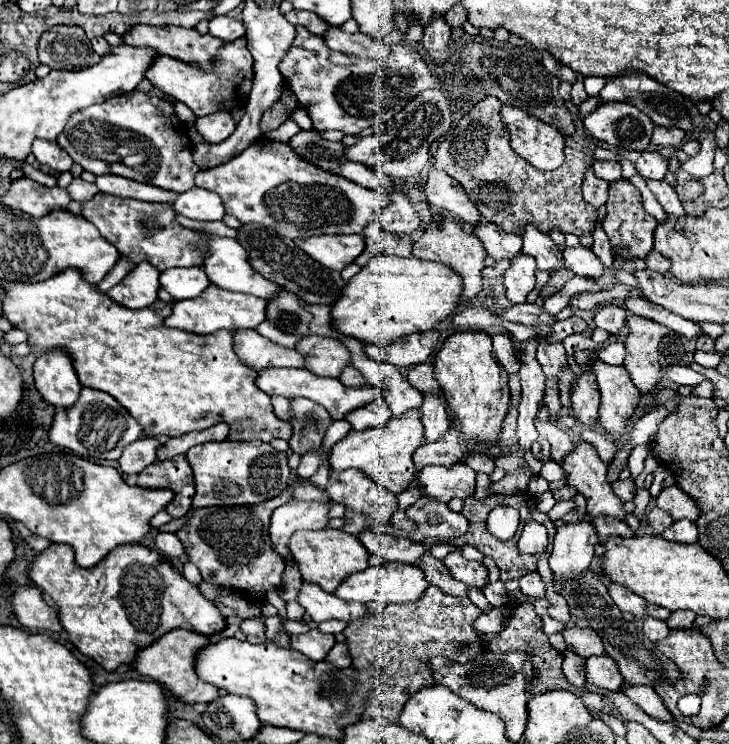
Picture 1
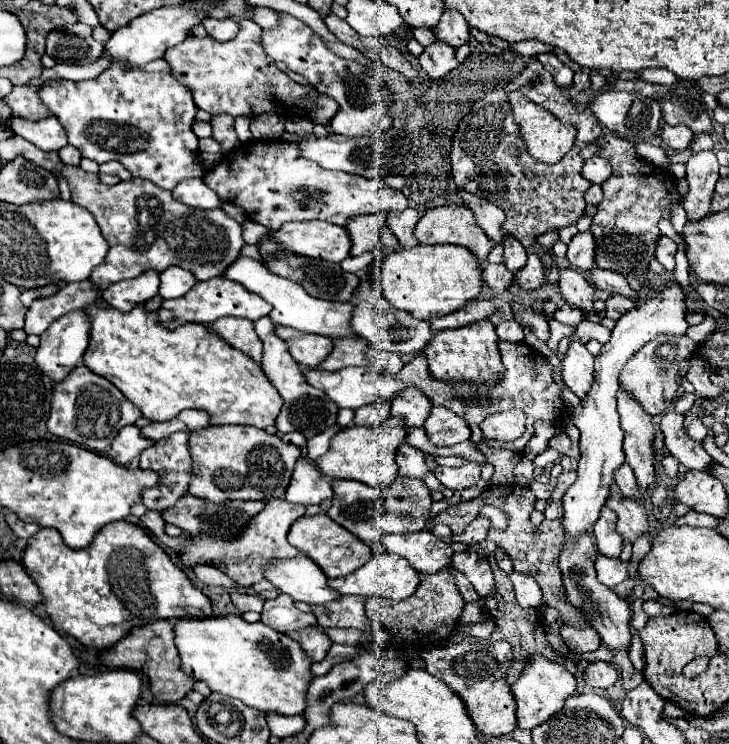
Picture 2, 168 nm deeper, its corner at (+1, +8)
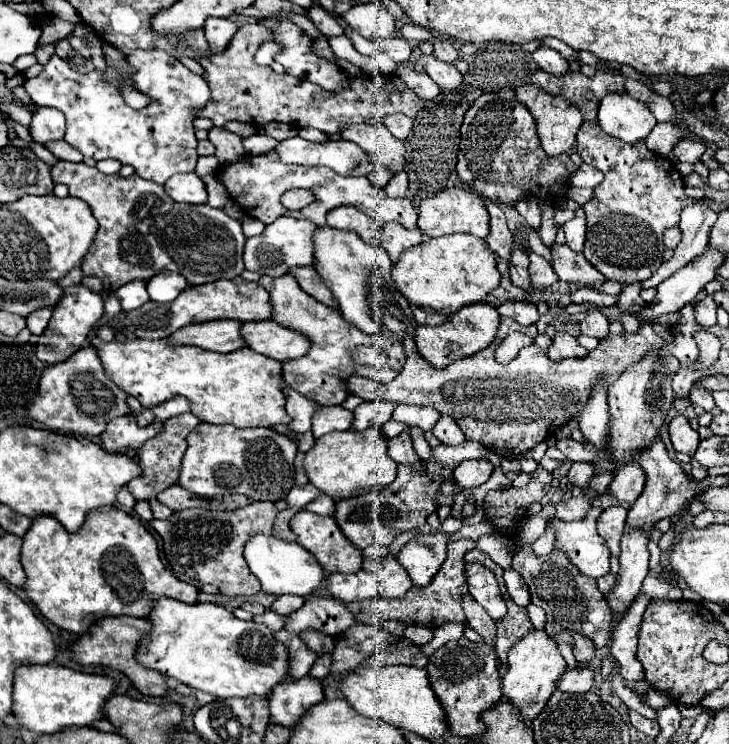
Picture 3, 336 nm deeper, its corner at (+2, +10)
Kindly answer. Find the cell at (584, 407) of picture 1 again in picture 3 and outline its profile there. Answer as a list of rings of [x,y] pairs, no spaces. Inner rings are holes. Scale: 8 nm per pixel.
[[[558,332],[554,338],[552,338],[552,344],[548,346],[546,354],[550,360],[566,360],[566,358],[582,358],[586,356],[586,348],[582,348],[576,338],[572,334],[566,334],[566,332]]]

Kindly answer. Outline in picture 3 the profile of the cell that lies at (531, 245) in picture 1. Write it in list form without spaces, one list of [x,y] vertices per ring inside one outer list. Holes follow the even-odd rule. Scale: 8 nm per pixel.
[[[588,310],[588,316],[580,322],[582,334],[594,336],[596,340],[604,340],[608,336],[608,318],[598,310]]]

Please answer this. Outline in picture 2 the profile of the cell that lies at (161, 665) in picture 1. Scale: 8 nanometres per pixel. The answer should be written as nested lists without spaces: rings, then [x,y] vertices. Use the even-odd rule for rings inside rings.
[[[157,620],[153,624],[135,628],[127,634],[127,638],[123,638],[121,642],[113,644],[111,648],[101,652],[101,660],[103,664],[107,664],[109,668],[129,668],[129,670],[141,670],[149,676],[151,682],[151,692],[159,702],[167,702],[167,704],[175,704],[181,698],[185,698],[193,686],[195,686],[195,678],[191,678],[189,674],[185,674],[181,670],[181,658],[179,652],[175,648],[175,630],[173,630],[173,622],[171,620]]]

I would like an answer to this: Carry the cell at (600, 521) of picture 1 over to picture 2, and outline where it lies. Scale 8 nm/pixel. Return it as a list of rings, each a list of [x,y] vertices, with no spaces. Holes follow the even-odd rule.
[[[605,506],[601,510],[601,516],[595,522],[593,534],[595,534],[595,546],[601,554],[613,556],[613,558],[617,558],[621,554],[623,538],[617,532],[617,518],[615,518],[615,512],[611,508]]]

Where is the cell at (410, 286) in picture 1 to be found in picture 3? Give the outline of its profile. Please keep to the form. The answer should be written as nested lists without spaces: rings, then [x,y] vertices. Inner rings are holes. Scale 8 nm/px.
[[[470,234],[430,238],[410,248],[394,264],[392,276],[410,304],[442,314],[454,314],[466,304],[482,302],[494,288],[498,288],[502,278],[496,268],[496,254],[482,238]]]

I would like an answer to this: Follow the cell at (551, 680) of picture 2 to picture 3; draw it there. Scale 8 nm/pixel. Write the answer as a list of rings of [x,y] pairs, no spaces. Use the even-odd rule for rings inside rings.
[[[530,630],[522,640],[518,640],[508,652],[508,672],[502,678],[502,692],[520,710],[524,720],[534,720],[548,698],[556,690],[556,680],[566,672],[566,662],[556,646],[556,642],[544,630]]]

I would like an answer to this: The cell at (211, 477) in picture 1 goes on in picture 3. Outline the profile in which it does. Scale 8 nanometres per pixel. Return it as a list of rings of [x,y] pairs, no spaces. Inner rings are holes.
[[[200,422],[188,434],[188,450],[182,458],[178,484],[188,492],[214,498],[224,494],[244,494],[250,500],[276,502],[286,498],[294,486],[296,444],[276,434],[272,428],[234,428]]]

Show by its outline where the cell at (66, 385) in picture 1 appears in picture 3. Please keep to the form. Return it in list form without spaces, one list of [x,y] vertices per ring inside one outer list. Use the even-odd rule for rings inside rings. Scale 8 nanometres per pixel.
[[[84,284],[70,286],[64,292],[64,298],[60,300],[60,304],[54,308],[52,320],[50,320],[46,332],[40,336],[40,342],[36,346],[38,358],[46,364],[56,364],[56,362],[70,358],[70,354],[74,354],[76,350],[80,350],[82,346],[88,344],[90,332],[96,326],[96,322],[102,318],[102,314],[104,314],[104,302],[98,292],[92,292]]]

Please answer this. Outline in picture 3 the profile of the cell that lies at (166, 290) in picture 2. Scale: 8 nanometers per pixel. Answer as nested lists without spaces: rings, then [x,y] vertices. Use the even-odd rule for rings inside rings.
[[[162,272],[160,276],[148,280],[148,294],[154,302],[172,302],[186,286],[188,284],[180,274]]]

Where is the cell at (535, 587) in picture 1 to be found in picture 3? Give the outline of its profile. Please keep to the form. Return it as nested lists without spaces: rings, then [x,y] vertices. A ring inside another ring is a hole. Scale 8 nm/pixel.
[[[506,570],[504,572],[504,582],[506,582],[506,590],[510,594],[510,598],[518,604],[518,606],[528,606],[530,604],[530,592],[528,586],[524,584],[522,576],[516,570]]]

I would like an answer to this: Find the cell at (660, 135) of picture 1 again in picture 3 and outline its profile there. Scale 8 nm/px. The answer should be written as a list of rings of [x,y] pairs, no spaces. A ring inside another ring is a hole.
[[[686,138],[686,140],[680,140],[674,148],[674,156],[680,160],[680,162],[688,162],[688,164],[694,164],[702,158],[702,154],[706,152],[706,144],[698,138]]]

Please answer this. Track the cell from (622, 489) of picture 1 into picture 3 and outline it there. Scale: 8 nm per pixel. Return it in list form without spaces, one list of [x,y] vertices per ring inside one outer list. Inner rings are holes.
[[[630,462],[616,470],[608,488],[620,504],[632,504],[642,494],[642,488],[646,482],[644,476],[646,474],[642,472],[642,466],[638,462]]]

